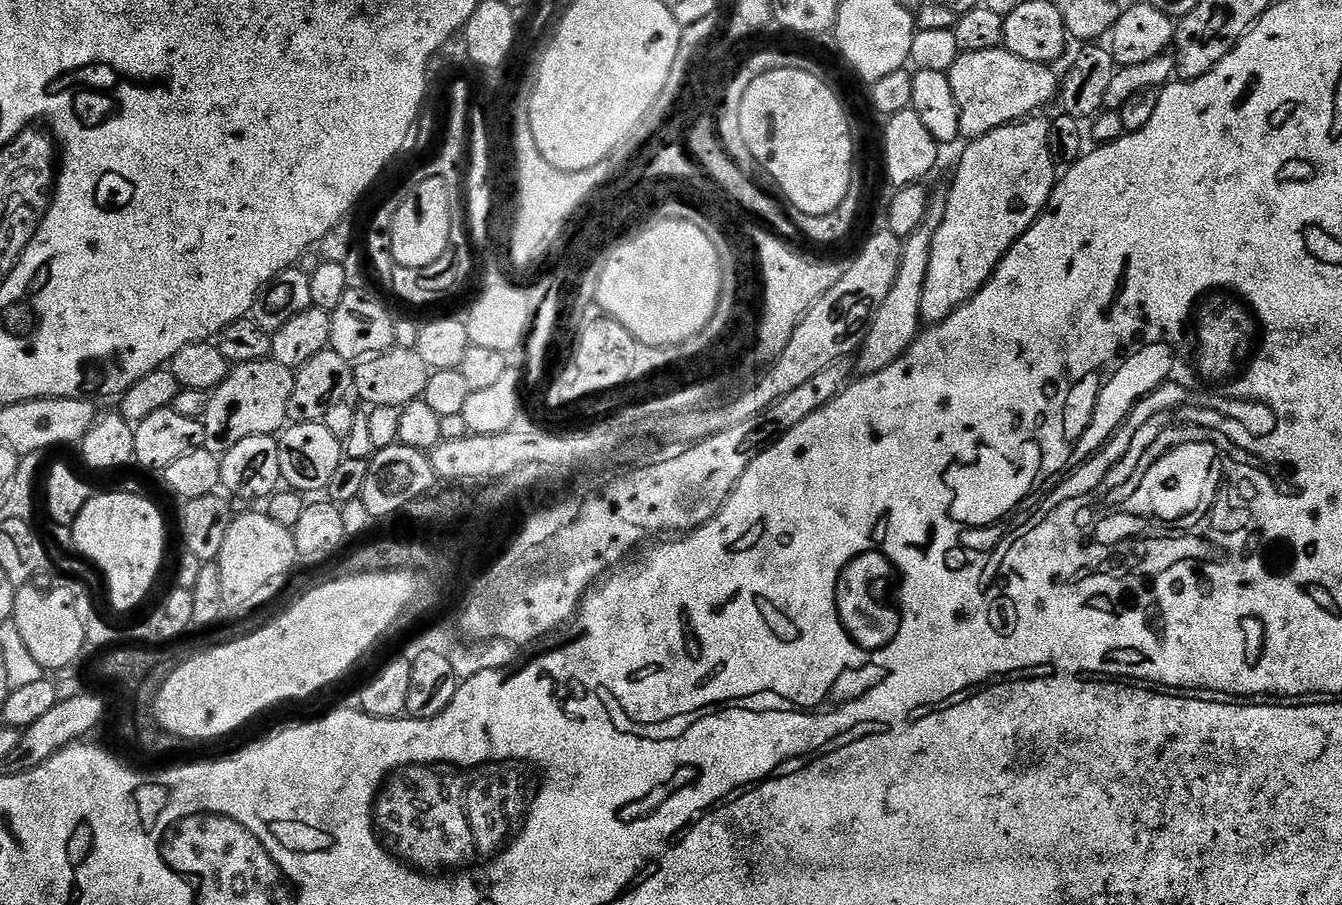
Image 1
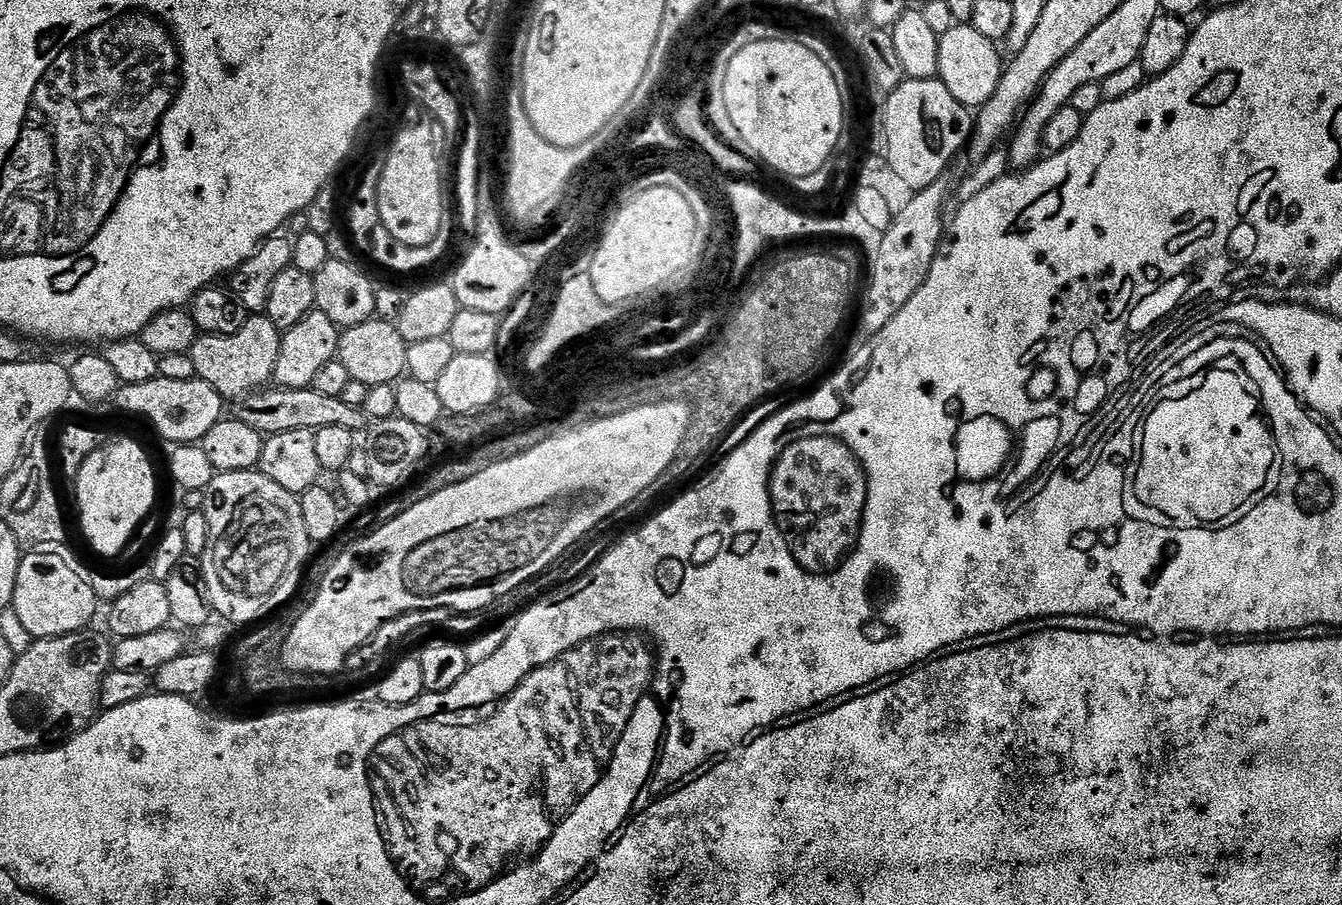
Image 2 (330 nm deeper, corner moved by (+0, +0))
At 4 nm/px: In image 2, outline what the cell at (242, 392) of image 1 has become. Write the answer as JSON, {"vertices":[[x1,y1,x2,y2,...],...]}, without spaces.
{"vertices":[[264,314,249,315,246,326,242,326,242,330,238,330,238,334,226,334,225,336,197,335,190,353,194,362,196,379,202,382,210,382,210,386,214,386,214,390,218,390,218,394,222,394,225,401,228,402,237,400,240,396,245,396,251,392,260,391,272,380,274,366,278,362,281,335,281,332,274,326,274,322,270,322,267,315]]}

